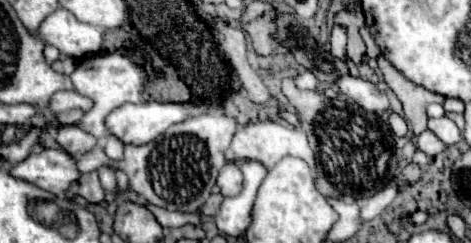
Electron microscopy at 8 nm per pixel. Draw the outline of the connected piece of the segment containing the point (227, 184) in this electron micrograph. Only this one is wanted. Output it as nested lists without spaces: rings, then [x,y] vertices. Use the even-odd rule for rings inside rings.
[[[225,164],[217,178],[223,196],[237,196],[237,192],[241,192],[241,182],[241,170],[235,164]]]

